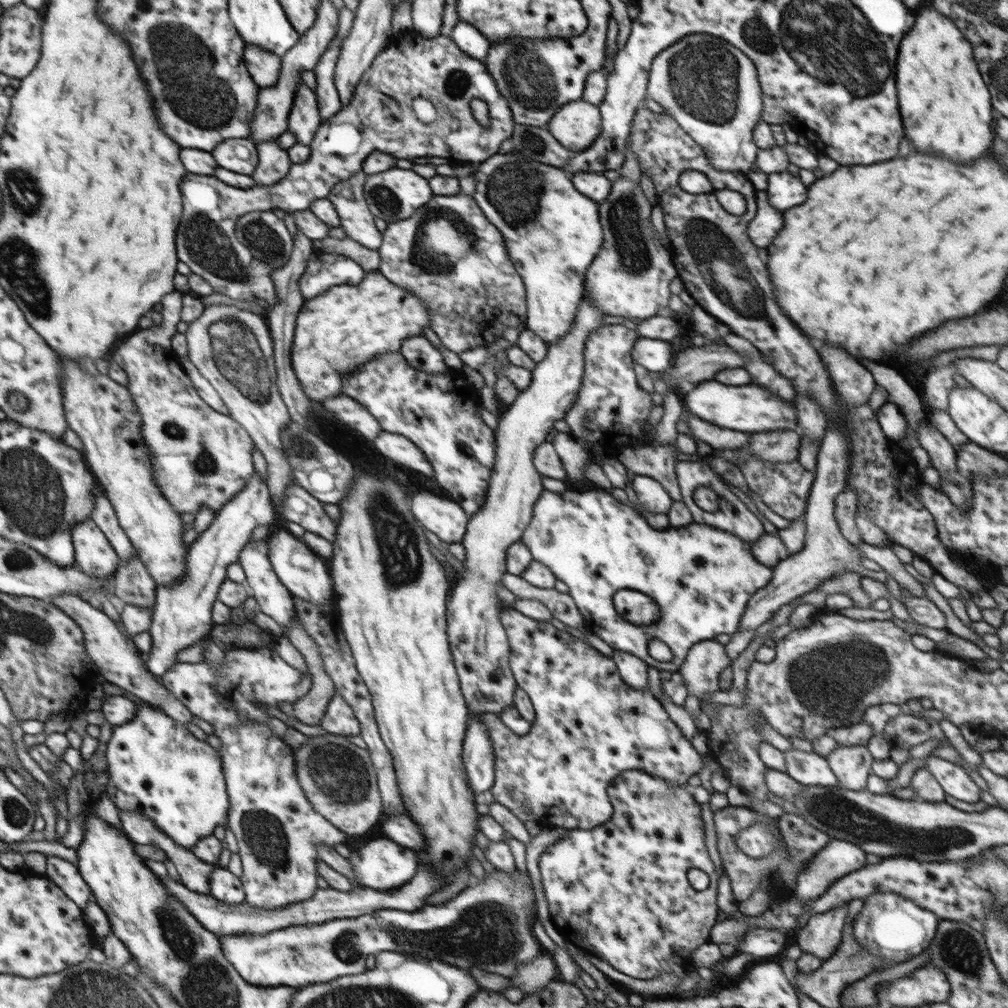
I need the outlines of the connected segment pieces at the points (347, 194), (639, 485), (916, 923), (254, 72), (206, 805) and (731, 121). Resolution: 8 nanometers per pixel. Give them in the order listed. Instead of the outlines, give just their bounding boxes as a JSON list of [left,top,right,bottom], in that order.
[[327,171,382,250],[631,475,673,514],[853,890,940,964],[246,44,281,88],[105,702,231,851],[646,33,762,174]]

